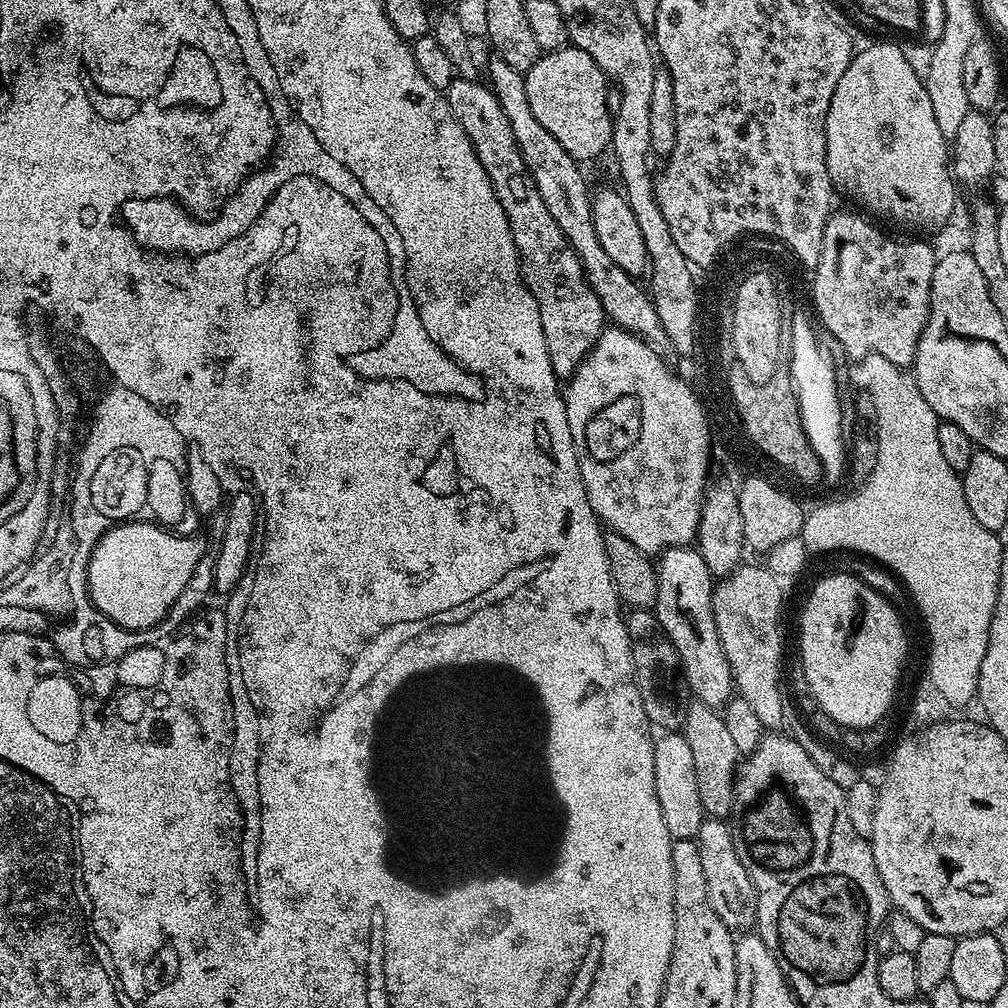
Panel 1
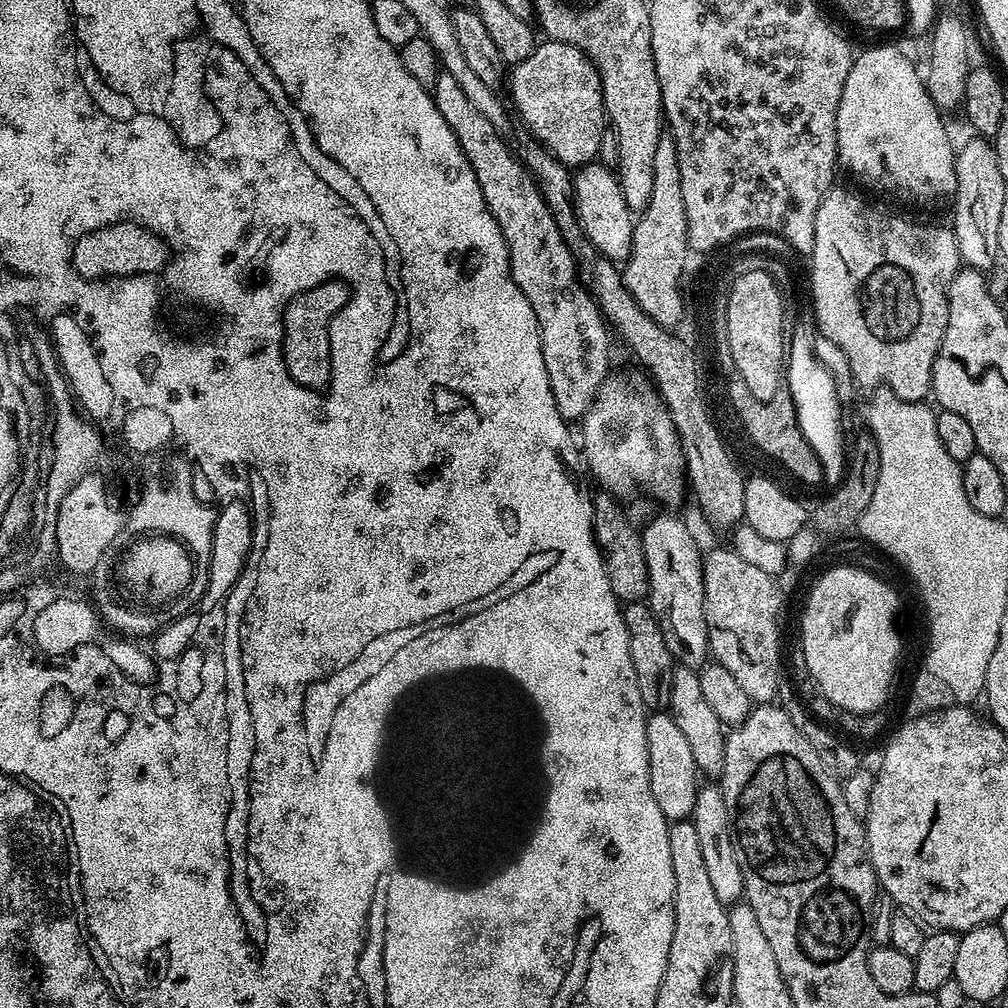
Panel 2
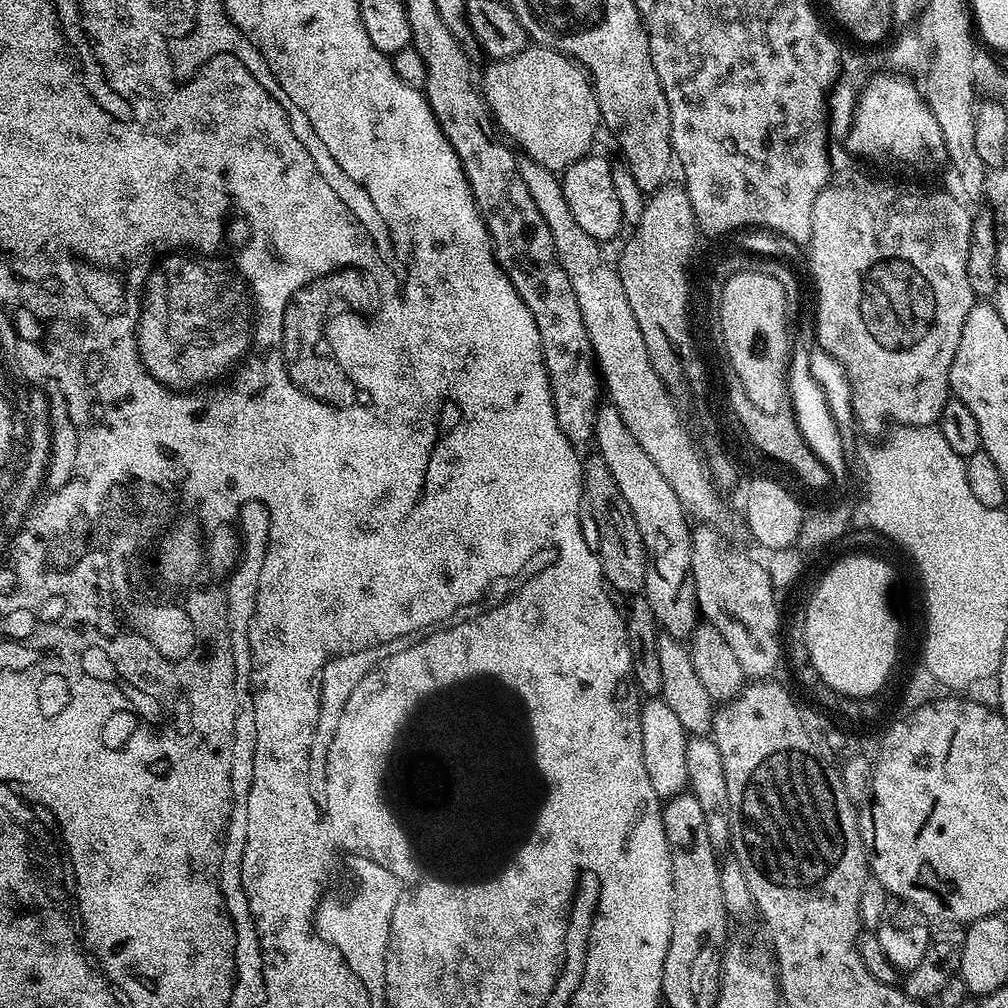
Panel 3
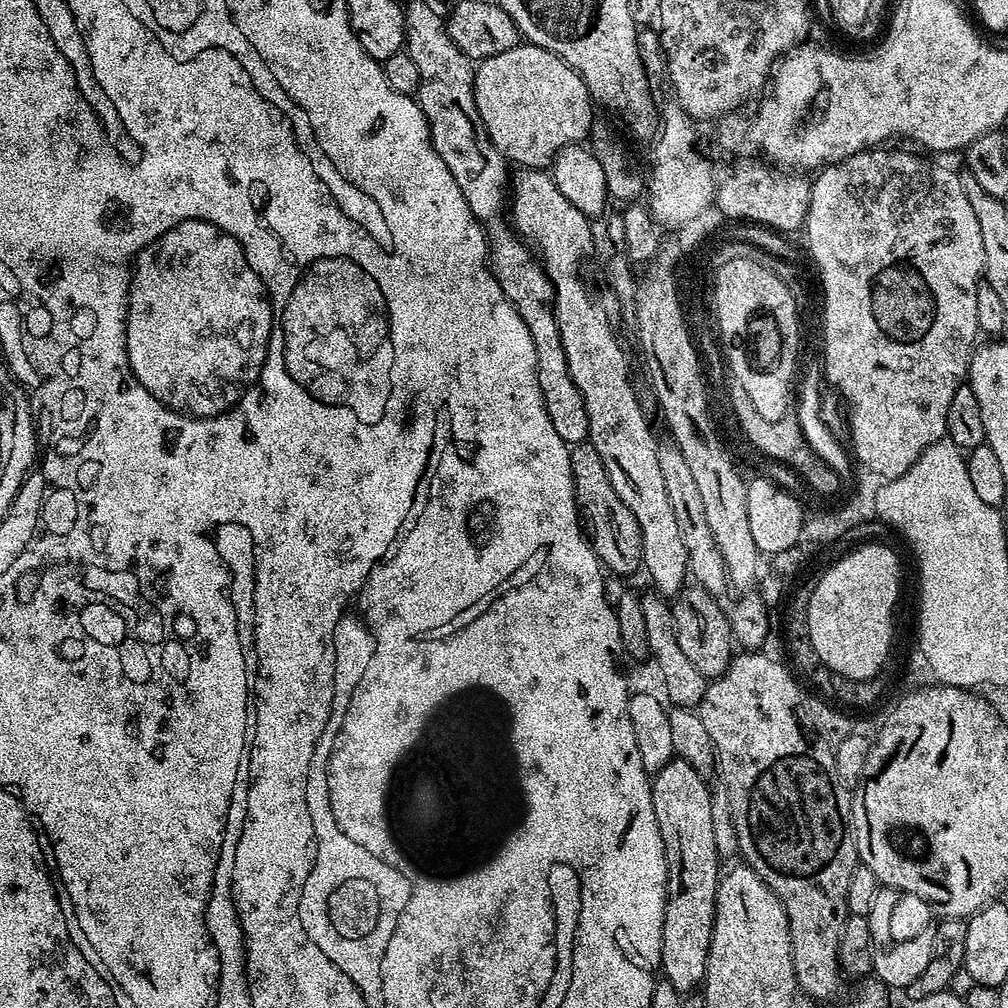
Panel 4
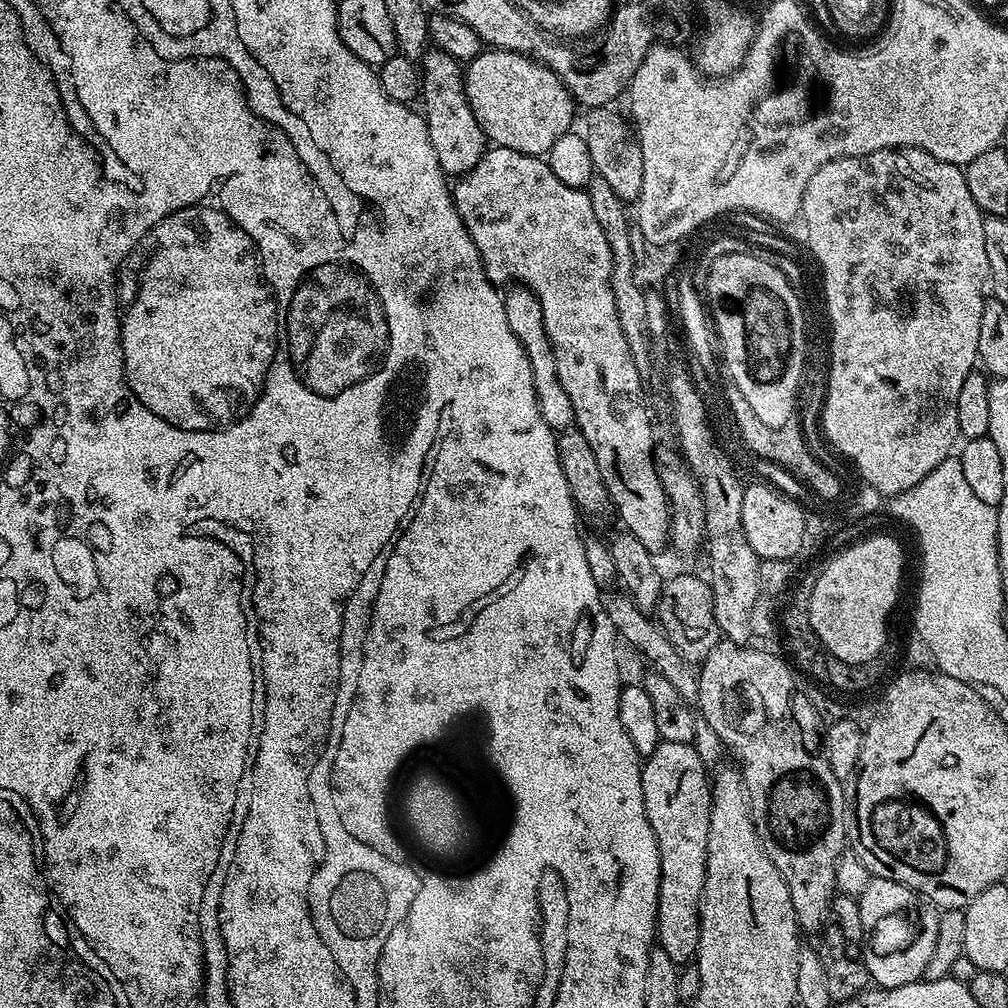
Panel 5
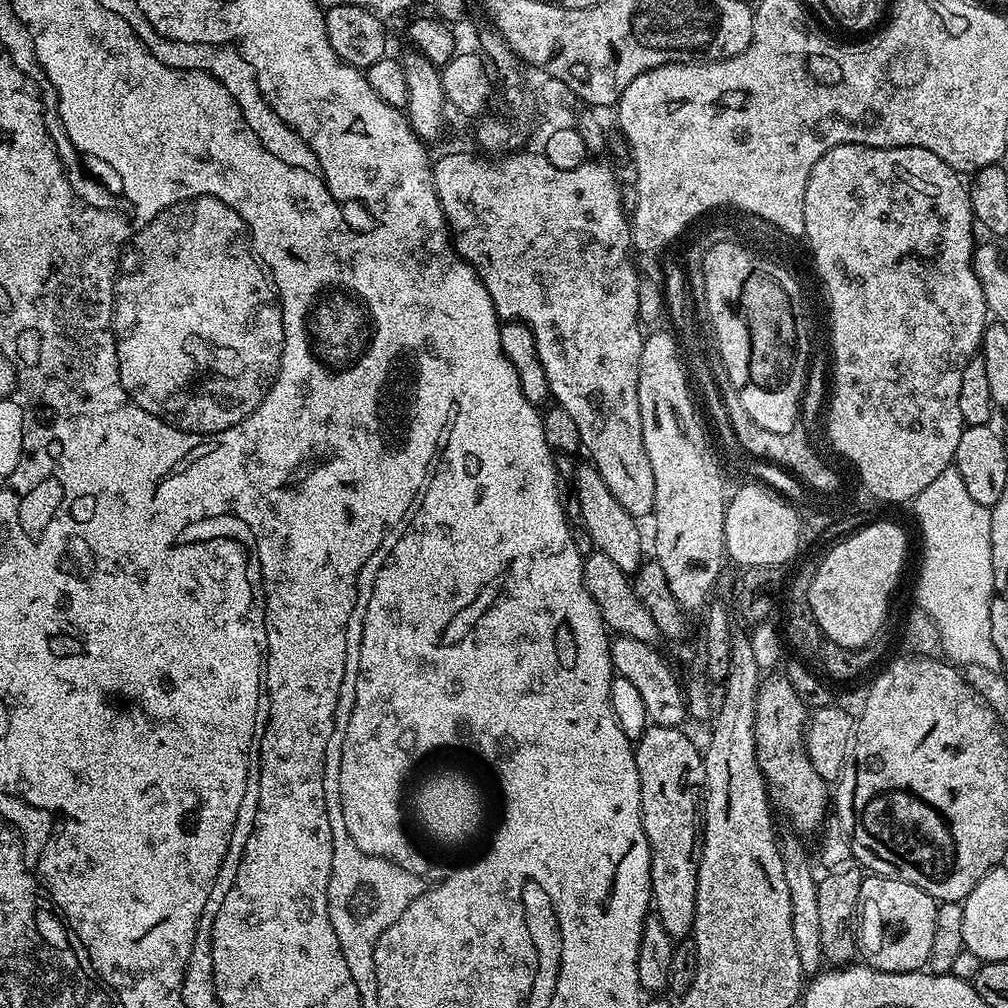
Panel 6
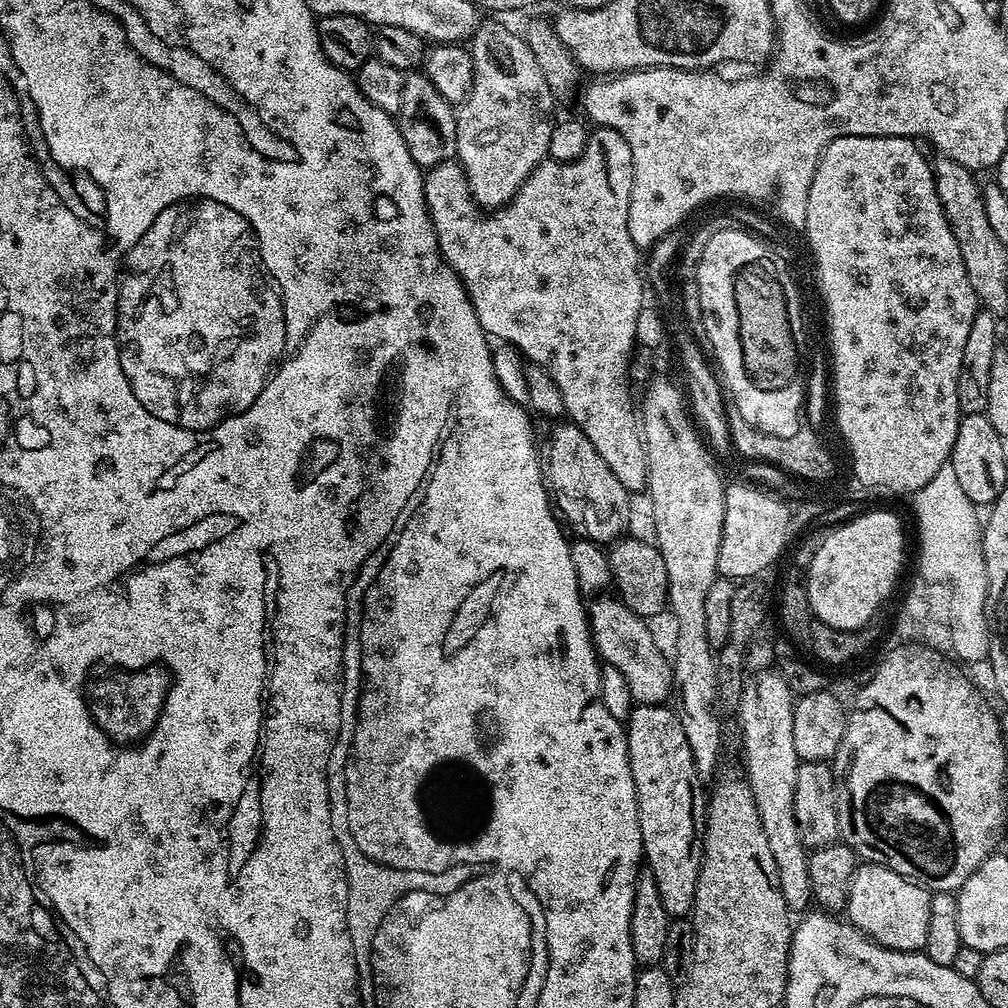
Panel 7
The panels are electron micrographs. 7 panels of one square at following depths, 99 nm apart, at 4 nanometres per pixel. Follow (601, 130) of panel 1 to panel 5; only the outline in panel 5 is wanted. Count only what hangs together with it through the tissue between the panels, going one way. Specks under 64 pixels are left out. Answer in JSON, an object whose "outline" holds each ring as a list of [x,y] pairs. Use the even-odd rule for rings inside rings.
{"outline":[[[481,50],[473,60],[467,61],[463,73],[470,110],[495,147],[544,158],[562,134],[573,131],[572,119],[578,105],[560,76],[539,60],[523,52]]]}

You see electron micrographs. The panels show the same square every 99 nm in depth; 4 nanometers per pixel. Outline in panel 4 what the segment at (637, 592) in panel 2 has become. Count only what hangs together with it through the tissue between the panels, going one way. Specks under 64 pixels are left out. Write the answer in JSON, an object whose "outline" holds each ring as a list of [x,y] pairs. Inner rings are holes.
{"outline":[[[585,442],[571,445],[568,453],[576,502],[582,513],[583,523],[590,533],[590,543],[592,551],[596,553],[596,559],[609,573],[612,571],[616,576],[632,576],[636,571],[641,571],[644,551],[638,518],[630,514],[630,506],[626,506],[626,502],[618,498],[618,490],[610,486],[610,474],[606,474],[606,466],[602,466],[602,457],[598,455],[598,450],[594,450],[592,444]]]}

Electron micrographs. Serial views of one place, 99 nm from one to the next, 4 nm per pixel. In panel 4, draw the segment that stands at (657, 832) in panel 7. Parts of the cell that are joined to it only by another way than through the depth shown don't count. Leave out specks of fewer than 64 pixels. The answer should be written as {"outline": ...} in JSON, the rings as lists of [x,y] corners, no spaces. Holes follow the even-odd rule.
{"outline":[[[674,758],[662,770],[651,777],[654,818],[658,818],[658,830],[662,834],[662,846],[666,854],[668,867],[668,901],[664,911],[662,926],[662,950],[660,951],[660,968],[663,979],[671,982],[682,994],[699,989],[704,983],[706,962],[710,950],[710,938],[714,930],[716,913],[716,886],[722,875],[722,858],[714,846],[714,818],[710,818],[709,781],[690,766],[690,762]]]}

